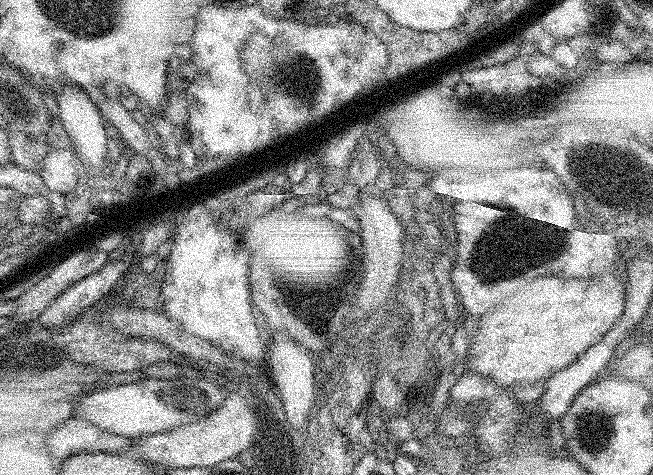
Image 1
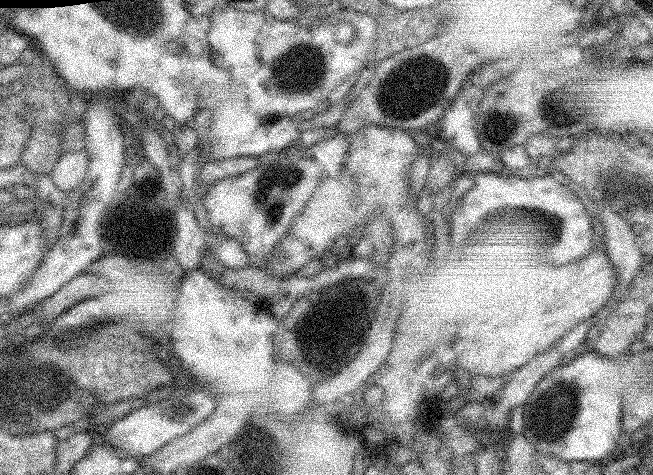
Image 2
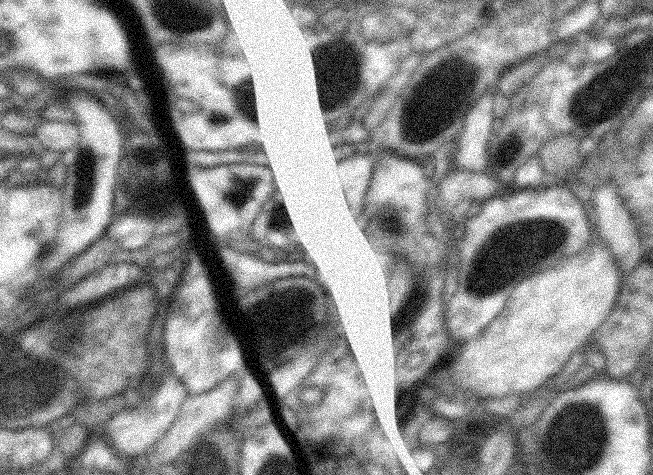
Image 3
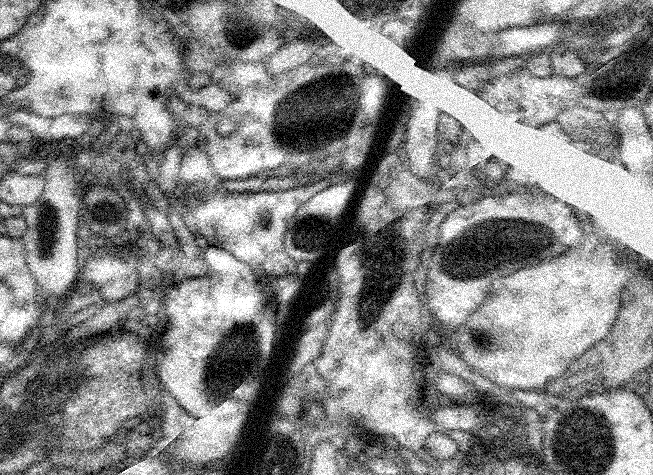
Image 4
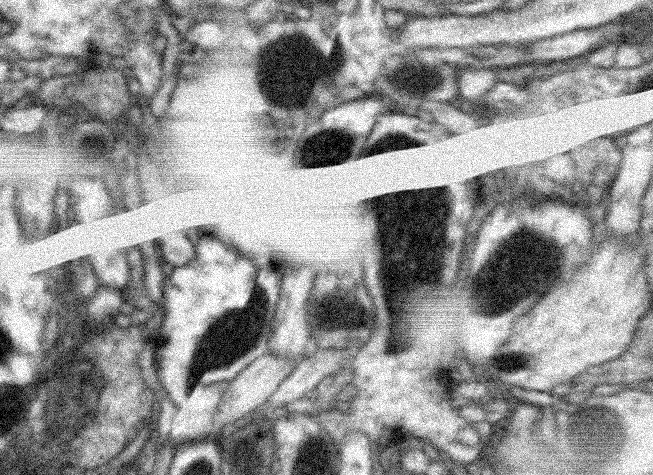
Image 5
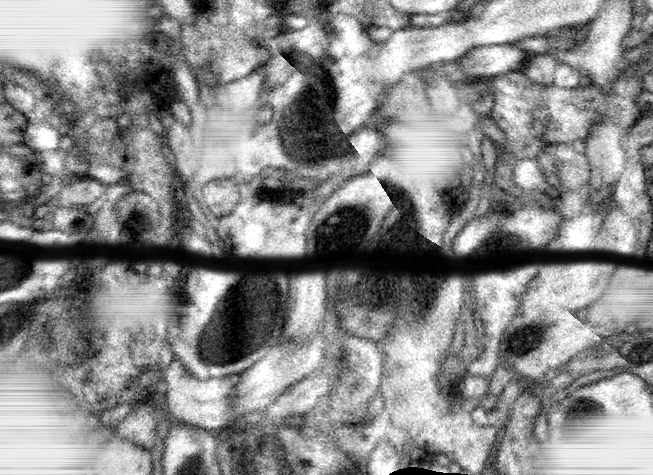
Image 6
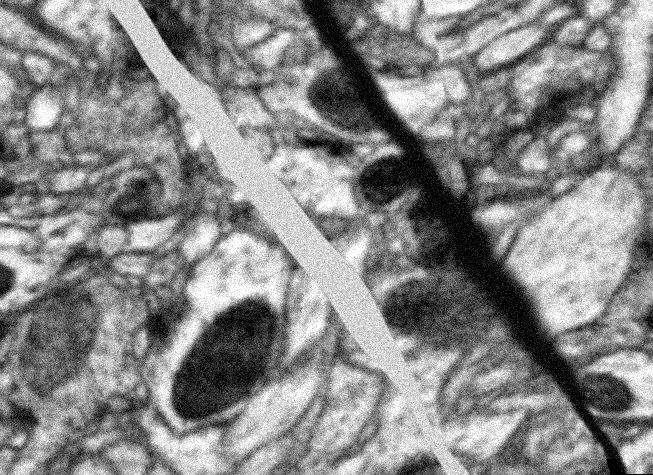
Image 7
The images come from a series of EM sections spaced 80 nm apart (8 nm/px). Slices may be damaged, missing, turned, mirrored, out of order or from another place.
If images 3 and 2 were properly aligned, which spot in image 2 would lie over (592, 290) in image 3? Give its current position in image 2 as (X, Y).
(594, 282)

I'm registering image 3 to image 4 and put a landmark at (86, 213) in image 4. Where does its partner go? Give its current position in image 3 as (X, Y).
(126, 159)

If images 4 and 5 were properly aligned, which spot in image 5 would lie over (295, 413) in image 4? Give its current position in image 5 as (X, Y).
(328, 412)

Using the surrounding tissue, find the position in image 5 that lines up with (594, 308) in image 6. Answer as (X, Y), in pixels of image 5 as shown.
(625, 359)

